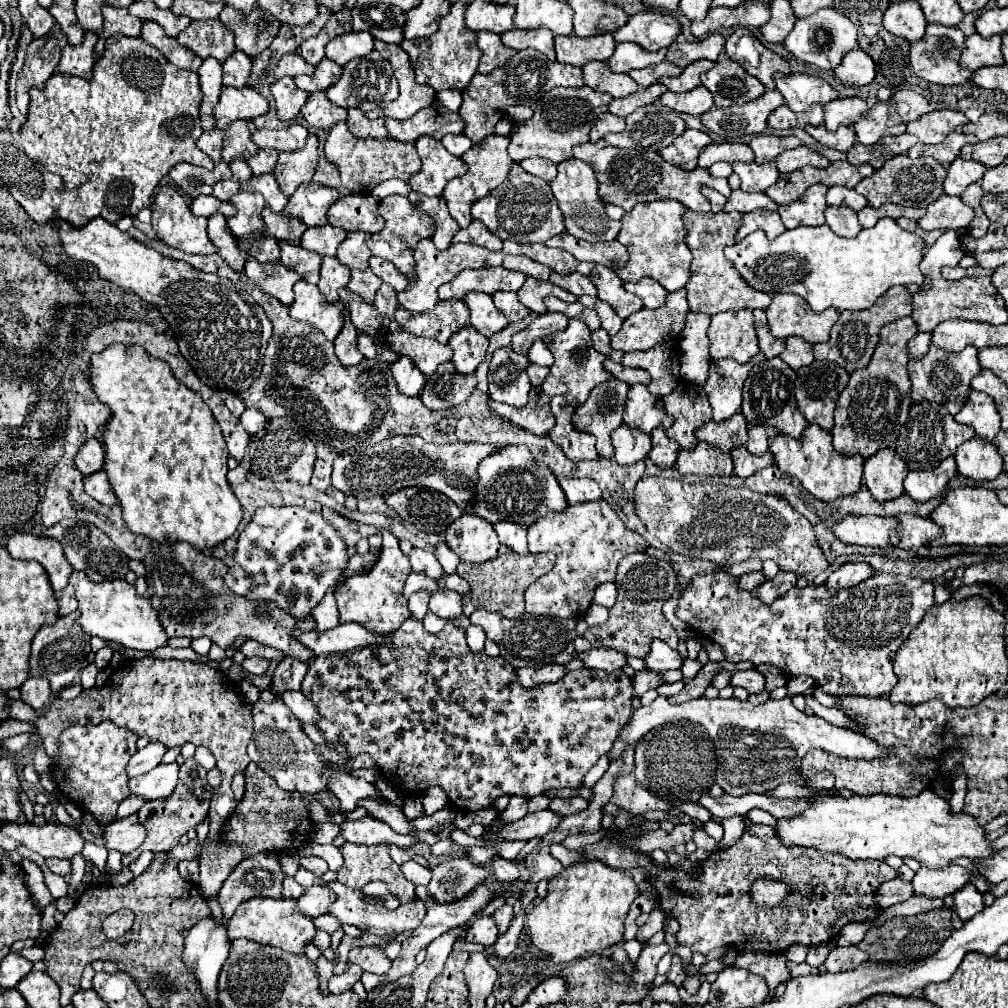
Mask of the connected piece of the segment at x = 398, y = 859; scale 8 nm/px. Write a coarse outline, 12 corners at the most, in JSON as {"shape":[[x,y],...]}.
{"shape":[[390,845],[390,857],[402,865],[415,855],[414,849]]}

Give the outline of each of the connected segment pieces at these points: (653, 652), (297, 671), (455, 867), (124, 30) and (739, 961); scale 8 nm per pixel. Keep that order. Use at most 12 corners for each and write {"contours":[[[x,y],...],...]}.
{"contours":[[[656,639],[646,665],[652,671],[680,669],[684,659]],[[284,657],[274,671],[272,689],[298,691],[308,663]],[[468,857],[432,869],[434,903],[465,897],[492,875]],[[104,5],[104,27],[94,45],[96,59],[104,53],[106,35],[140,35],[142,19],[126,9]],[[740,953],[734,967],[762,975],[774,991],[788,983],[784,955]]]}

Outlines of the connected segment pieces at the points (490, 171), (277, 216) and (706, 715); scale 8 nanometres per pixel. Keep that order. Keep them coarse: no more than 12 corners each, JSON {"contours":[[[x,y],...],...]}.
{"contours":[[[490,135],[462,155],[466,175],[442,197],[462,229],[472,203],[506,179],[508,137]],[[262,211],[266,235],[300,245],[306,231],[300,219]],[[658,697],[634,711],[610,759],[650,729],[694,721],[716,745],[716,783],[766,793],[824,749],[888,755],[876,741],[782,701]]]}

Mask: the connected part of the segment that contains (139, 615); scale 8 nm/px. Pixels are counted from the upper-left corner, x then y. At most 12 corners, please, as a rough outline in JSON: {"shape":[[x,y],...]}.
{"shape":[[74,571],[78,623],[138,651],[168,645],[150,599],[126,579]]}

